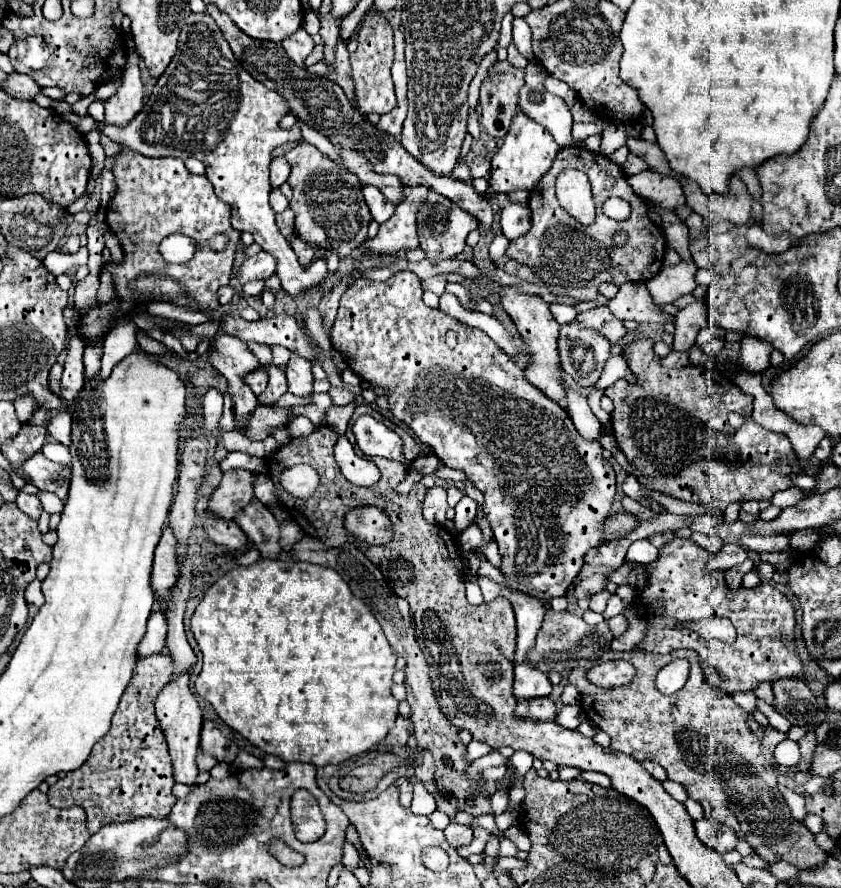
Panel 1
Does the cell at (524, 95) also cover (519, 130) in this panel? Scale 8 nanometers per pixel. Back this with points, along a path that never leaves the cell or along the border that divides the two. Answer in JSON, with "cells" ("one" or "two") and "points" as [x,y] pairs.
{"cells":"two","points":[[519,110],[526,112],[527,116],[530,116],[541,126],[544,126],[551,133],[551,136],[553,136],[560,148]]}

